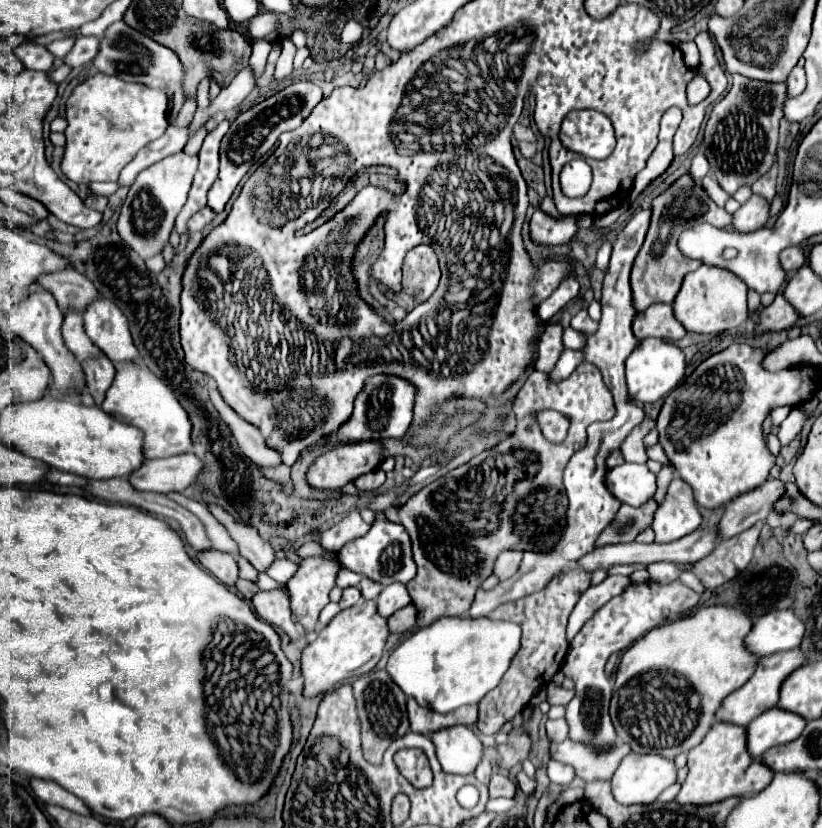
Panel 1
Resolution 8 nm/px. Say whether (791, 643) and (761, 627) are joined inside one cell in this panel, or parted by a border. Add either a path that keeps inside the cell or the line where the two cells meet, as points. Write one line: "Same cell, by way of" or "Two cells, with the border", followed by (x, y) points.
Same cell, by way of (776, 640)

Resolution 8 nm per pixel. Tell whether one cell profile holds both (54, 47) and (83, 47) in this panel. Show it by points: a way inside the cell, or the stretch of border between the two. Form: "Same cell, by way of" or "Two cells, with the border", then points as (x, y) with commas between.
Two cells, with the border (61, 62), (64, 59), (64, 56), (66, 56), (66, 54), (68, 54), (68, 52), (70, 52), (70, 50), (72, 49), (75, 39)

